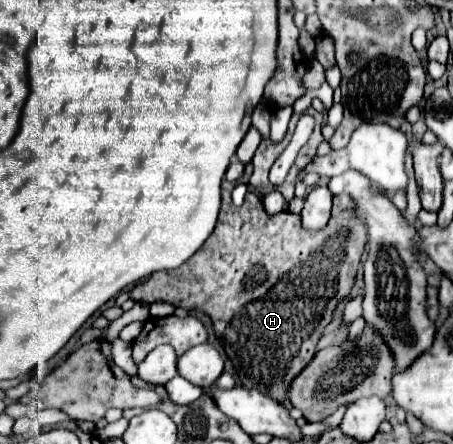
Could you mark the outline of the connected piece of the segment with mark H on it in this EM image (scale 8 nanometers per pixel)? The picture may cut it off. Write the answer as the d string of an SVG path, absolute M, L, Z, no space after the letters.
M223 182L223 202L221 202L221 212L219 212L219 220L217 220L217 226L213 230L213 234L205 240L205 244L185 262L185 266L179 266L177 270L167 270L167 272L155 272L149 276L149 280L137 284L133 290L131 290L131 298L135 302L141 302L141 304L151 304L151 302L169 302L173 306L183 306L183 308L199 308L203 312L207 312L213 320L213 326L215 326L215 334L221 342L221 346L225 348L227 356L231 358L239 378L241 378L241 384L247 386L247 388L259 388L261 392L269 394L271 398L275 400L283 400L285 394L287 394L287 388L291 384L291 380L309 364L309 360L315 356L315 346L317 346L317 340L321 338L321 332L323 328L331 322L331 316L333 316L333 310L337 306L337 302L341 298L345 298L355 282L355 274L357 274L357 266L359 266L359 260L361 260L361 254L363 254L363 246L367 242L367 236L365 236L365 226L357 220L355 216L355 210L353 210L353 200L347 198L347 194L339 194L333 198L333 216L329 220L329 224L323 228L323 230L317 230L317 232L309 232L301 226L301 218L297 214L291 214L287 210L275 214L275 216L269 216L263 208L263 202L261 198L255 194L255 192L247 192L245 196L245 202L241 208L235 208L233 202L231 202L231 190L235 188L231 182Z

